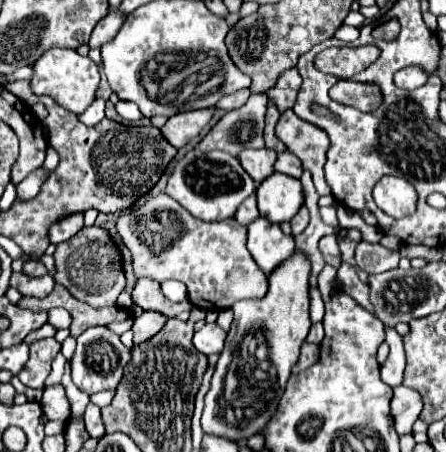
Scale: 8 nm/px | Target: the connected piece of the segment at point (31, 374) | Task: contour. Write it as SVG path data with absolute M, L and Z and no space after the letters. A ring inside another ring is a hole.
M46 338L30 344L30 360L24 366L24 370L18 374L22 384L42 390L50 374L50 364L58 352L60 352L60 344L54 338Z

